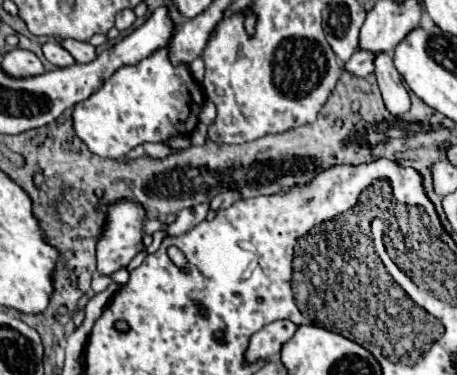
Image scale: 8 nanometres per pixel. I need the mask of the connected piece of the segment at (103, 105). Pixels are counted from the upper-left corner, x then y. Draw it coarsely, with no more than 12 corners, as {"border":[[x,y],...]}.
{"border":[[164,46],[78,102],[90,152],[188,138],[204,90]]}

